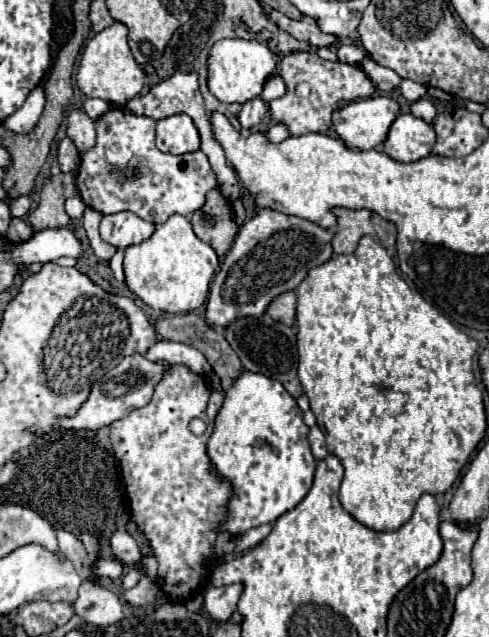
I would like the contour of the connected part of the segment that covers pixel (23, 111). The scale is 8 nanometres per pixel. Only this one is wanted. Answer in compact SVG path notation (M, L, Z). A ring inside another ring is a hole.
M36 86L36 88L30 92L30 96L26 98L24 106L4 120L4 126L6 126L8 130L12 130L12 132L28 134L28 132L36 126L42 110L44 110L44 92L42 92L40 86Z

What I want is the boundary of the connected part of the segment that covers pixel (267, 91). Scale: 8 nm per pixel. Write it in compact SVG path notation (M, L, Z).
M272 76L270 80L268 80L268 84L266 84L266 88L264 88L264 92L262 92L262 100L268 104L274 96L276 98L280 98L286 90L284 90L286 86L282 84L282 78L280 76Z

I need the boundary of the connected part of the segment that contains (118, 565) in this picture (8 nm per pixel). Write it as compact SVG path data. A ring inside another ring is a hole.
M98 558L94 570L96 570L98 576L108 576L108 578L112 578L112 580L124 576L124 564L122 564L120 560L116 560L116 558L114 558L114 560Z

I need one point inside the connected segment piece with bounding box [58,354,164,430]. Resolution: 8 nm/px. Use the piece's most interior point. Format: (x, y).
(130, 385)

